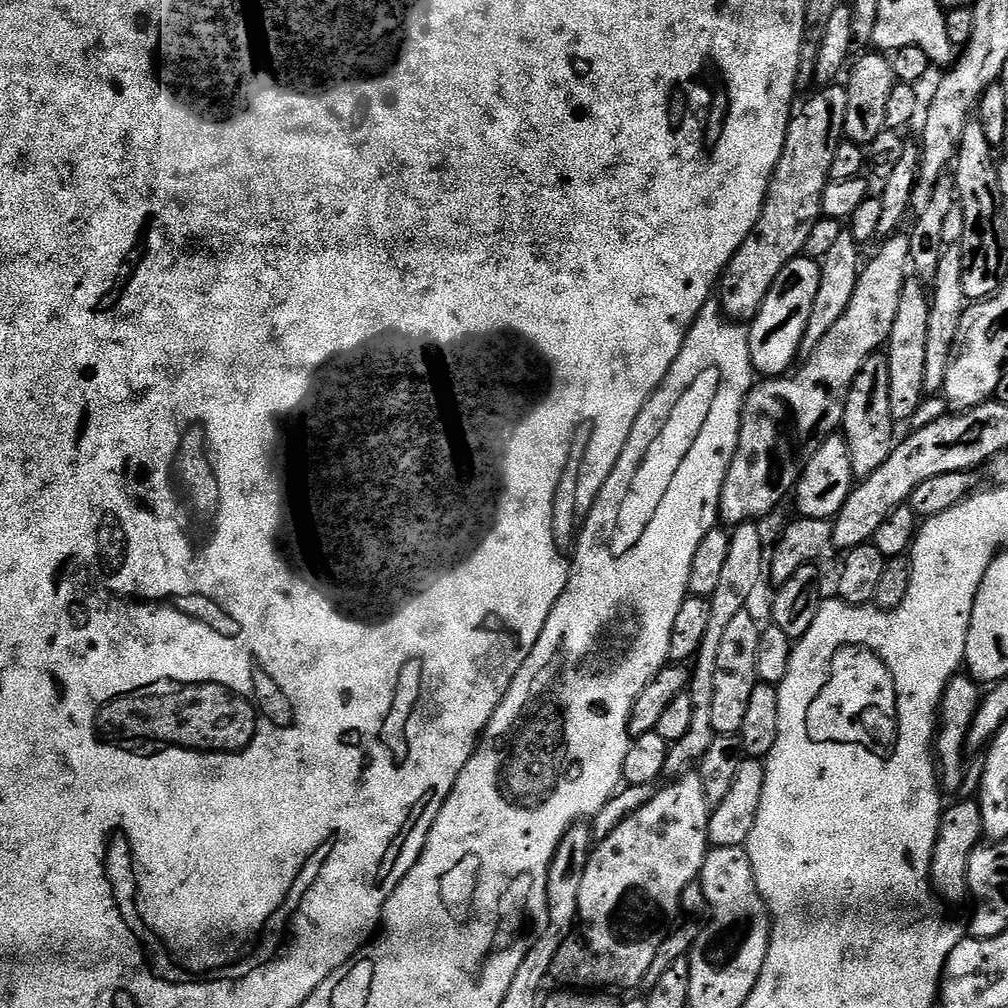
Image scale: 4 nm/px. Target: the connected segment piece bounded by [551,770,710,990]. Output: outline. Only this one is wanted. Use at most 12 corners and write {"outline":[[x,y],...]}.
{"outline":[[699,771],[593,847],[551,979],[636,990],[710,851]]}

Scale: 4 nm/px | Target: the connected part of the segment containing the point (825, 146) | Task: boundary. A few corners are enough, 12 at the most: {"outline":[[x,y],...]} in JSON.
{"outline":[[848,89],[788,121],[762,214],[720,275],[733,322],[760,313],[821,219]]}

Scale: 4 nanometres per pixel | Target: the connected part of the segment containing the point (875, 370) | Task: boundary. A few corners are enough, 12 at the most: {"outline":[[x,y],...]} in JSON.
{"outline":[[875,352],[846,398],[842,435],[865,480],[894,447],[888,358]]}

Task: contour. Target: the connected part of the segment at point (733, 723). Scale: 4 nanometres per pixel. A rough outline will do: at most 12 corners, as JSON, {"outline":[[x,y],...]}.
{"outline":[[734,614],[714,658],[710,722],[742,730],[762,624]]}

